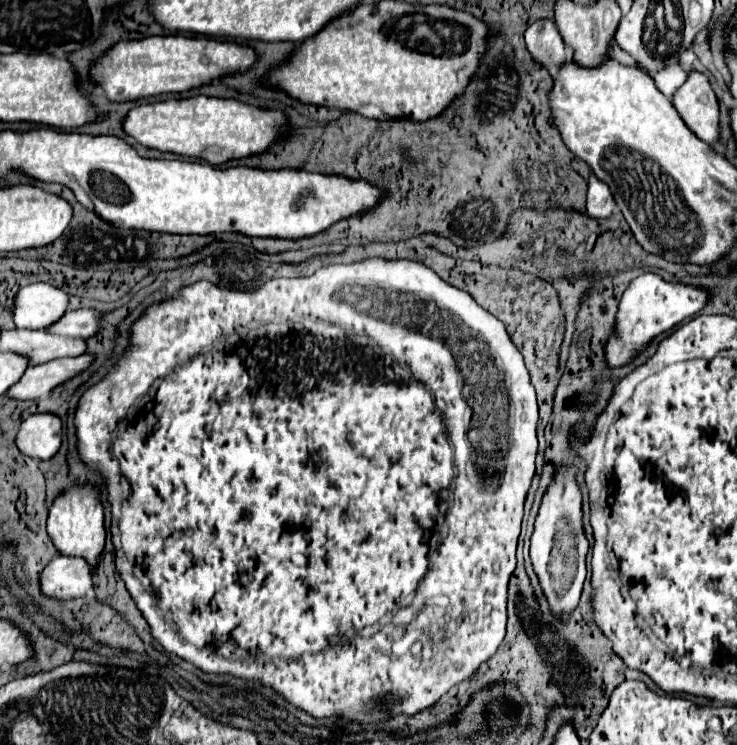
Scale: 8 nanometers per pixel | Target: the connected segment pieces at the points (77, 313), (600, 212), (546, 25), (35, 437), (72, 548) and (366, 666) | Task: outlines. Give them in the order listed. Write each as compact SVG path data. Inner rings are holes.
M73 310L59 318L55 324L47 326L45 332L57 336L71 336L71 338L89 338L99 330L99 312L95 310Z
M591 172L589 192L587 192L587 214L593 218L609 218L613 208L615 208L615 198L609 186Z
M537 20L525 32L525 42L531 56L545 68L565 60L565 44L553 20Z
M37 412L19 424L17 448L31 458L49 460L61 446L61 420L49 412Z
M73 486L65 490L49 508L47 518L47 534L59 554L63 556L79 556L87 560L87 564L95 570L99 564L99 554L105 544L105 526L103 526L103 506L97 498L97 492L91 486Z
M365 258L365 260L361 260L361 262L351 262L351 264L331 264L331 266L325 266L325 268L319 268L319 270L317 270L317 272L315 272L315 274L313 274L313 276L301 276L301 278L271 278L271 280L269 280L269 282L265 282L265 284L263 284L263 286L261 286L261 288L257 288L257 290L253 290L253 292L249 292L249 290L235 290L235 288L223 288L223 286L217 286L217 284L211 284L211 282L207 282L207 280L199 280L199 282L195 282L195 284L189 284L189 286L183 286L183 288L179 288L179 292L177 292L177 296L171 296L171 298L167 298L167 300L161 300L161 302L155 302L155 304L151 304L151 306L147 306L147 308L145 308L145 310L143 310L143 314L141 314L141 316L139 316L139 318L137 318L137 320L135 320L135 322L133 322L133 324L131 324L131 328L129 328L129 338L127 338L127 340L129 340L129 346L127 346L127 348L125 348L125 352L123 352L123 354L121 354L121 358L119 358L119 360L117 360L117 362L115 362L115 364L113 364L113 366L111 366L111 370L109 370L109 372L107 372L107 374L105 374L105 376L103 376L103 378L101 378L101 380L99 380L99 382L97 382L97 384L93 384L93 386L91 386L91 388L87 388L87 392L83 392L83 396L81 396L81 398L79 398L79 404L77 404L77 410L75 410L75 438L77 438L77 452L79 452L79 460L81 460L81 462L83 462L83 464L85 464L85 466L87 466L87 468L89 468L89 470L93 470L93 472L99 472L99 474L101 474L101 476L103 476L103 480L104 480L104 485L105 485L105 488L106 488L106 491L107 491L107 500L109 500L109 503L110 503L110 504L111 504L111 509L112 509L112 514L113 514L113 518L115 518L115 519L116 519L116 520L119 520L119 533L111 533L111 535L112 535L112 542L113 542L113 545L114 545L114 553L115 553L115 557L116 557L116 558L115 558L115 564L116 564L116 569L117 569L117 571L118 571L118 572L133 572L133 573L134 573L134 574L135 574L135 578L136 578L136 579L138 579L138 580L139 580L139 584L133 584L133 585L130 585L130 584L129 584L129 586L127 586L127 589L128 589L128 591L129 591L129 593L130 593L130 595L131 595L131 596L132 596L132 598L133 598L133 600L135 600L135 604L137 604L137 608L139 608L139 610L141 610L141 614L143 614L143 618L145 618L145 620L147 620L147 624L149 624L149 626L151 626L151 636L153 636L153 638L155 638L155 640L157 640L157 642L159 642L159 644L161 644L161 646L163 646L163 648L165 648L165 652L169 652L169 654L175 654L175 656L178 656L178 657L179 657L179 658L181 658L181 659L183 659L183 660L185 660L185 661L187 661L187 662L190 662L190 663L191 663L191 664L193 664L193 665L194 665L194 666L196 666L196 667L197 667L197 668L199 668L199 670L203 670L203 672L213 672L213 674L231 674L231 676L233 676L233 678L237 678L237 680L241 680L241 682L243 682L243 684L241 684L241 686L243 686L243 688L245 688L245 690L249 690L249 692L261 692L261 690L263 690L263 688L269 688L269 690L273 690L273 692L277 692L277 694L279 694L279 696L281 696L281 698L283 698L283 700L285 700L285 702L287 702L287 704L291 704L291 706L295 706L295 708L299 708L299 710L303 710L303 712L307 712L307 714L309 714L309 716L311 716L311 718L315 718L315 720L327 720L327 718L347 718L347 720L351 720L351 722L357 722L357 724L379 724L379 722L385 722L385 720L389 720L389 718L393 718L393 716L397 716L397 714L405 714L405 716L413 716L413 714L417 714L417 712L421 712L421 710L425 710L425 708L431 708L431 706L435 706L435 704L437 704L437 700L439 700L439 698L441 698L441 696L443 696L443 694L447 694L447 692L449 692L449 690L451 690L451 688L453 688L453 686L455 686L455 684L459 684L459 682L463 682L463 680L467 680L467 678L471 678L471 676L473 676L473 674L475 674L475 672L477 672L477 670L479 670L479 666L481 666L481 664L483 664L483 662L487 662L487 660L489 660L489 658L491 658L491 656L493 656L493 654L495 654L495 652L497 652L497 648L499 648L499 644L501 644L501 642L503 642L503 638L505 638L505 624L507 624L507 590L509 590L509 578L511 578L511 574L513 574L513 570L515 570L515 548L517 548L517 538L519 538L519 534L521 534L521 522L523 522L523 504L525 504L525 498L527 498L527 492L529 492L529 488L531 488L531 482L533 482L533 476L535 476L535 456L537 456L537 422L539 422L539 414L537 414L537 398L535 398L535 388L533 388L533 384L531 384L531 376L529 376L529 370L527 370L527 366L525 366L525 362L523 362L523 356L521 356L521 352L519 352L519 350L517 350L517 346L515 346L515 344L513 344L513 342L511 342L511 338L509 338L509 334L507 334L507 332L505 332L505 328L503 328L503 324L501 324L501 322L499 322L499 320L497 320L497 318L495 318L495 316L493 316L493 314L491 314L491 312L485 312L485 308L481 308L481 306L479 306L479 304L477 304L477 302L475 302L475 300L473 300L473 296L469 296L469 292L465 292L465 290L459 290L459 288L453 288L453 286L451 286L451 284L445 284L445 280L441 280L441 278L439 278L439 276L437 276L437 274L435 274L435 272L433 272L433 270L431 270L431 268L427 268L427 266L425 266L425 264L421 264L421 262L415 262L415 260L383 260L383 258ZM251 312L267 312L267 314L269 314L269 316L287 316L287 318L275 318L275 320L269 320L269 322L255 322L255 318L253 318L253 314L251 314ZM111 438L113 438L113 442L111 442L111 452L113 452L113 456L115 456L115 458L117 458L117 460L119 460L119 466L121 466L121 488L119 488L119 468L117 468L117 462L113 462L113 458L111 458L111 456L109 456L109 440L111 440ZM449 442L451 442L451 444L459 444L459 452L461 452L461 454L459 454L459 464L457 464L457 475L456 475L456 478L455 478L455 460L453 460L453 452L455 452L455 450L451 450L451 444L449 444ZM453 478L455 478L455 490L454 490L454 497L453 497L453 502L452 502L452 506L451 506L451 508L450 508L450 509L449 509L449 502L447 502L447 500L445 500L445 490L449 490L449 488L451 488L451 484L453 484ZM487 492L489 492L489 494L491 494L491 496L489 496L489 498L483 498L483 494L487 494ZM134 562L139 562L139 564L141 564L141 568L143 568L143 570L145 570L145 572L134 572L134 567L135 567L135 563L134 563ZM413 592L415 592L415 596L413 596L413 600L411 600L411 604L409 604L409 606L407 606L407 608L399 608L399 606L401 606L401 602L403 602L403 598L405 598L405 596L411 596L411 594L413 594ZM439 594L443 594L443 596L447 596L447 598L449 598L449 600L447 600L447 604L433 604L433 606L427 606L427 602L425 602L425 600L427 600L427 598L431 598L431 596L439 596Z

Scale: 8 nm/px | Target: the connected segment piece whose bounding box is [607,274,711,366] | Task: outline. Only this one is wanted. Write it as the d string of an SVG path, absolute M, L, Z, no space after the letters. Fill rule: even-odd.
M657 274L637 276L623 292L619 312L617 312L617 334L611 336L607 344L607 364L609 366L627 364L633 356L637 356L637 352L641 352L649 344L651 338L681 324L687 318L693 318L709 302L711 302L711 290L703 286L683 284L677 280L669 282Z

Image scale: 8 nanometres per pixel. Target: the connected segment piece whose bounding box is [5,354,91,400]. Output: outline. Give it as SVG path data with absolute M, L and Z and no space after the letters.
M83 354L75 358L57 358L53 362L31 366L25 370L21 380L5 392L5 396L11 400L39 400L47 396L51 388L81 372L89 362L91 356Z

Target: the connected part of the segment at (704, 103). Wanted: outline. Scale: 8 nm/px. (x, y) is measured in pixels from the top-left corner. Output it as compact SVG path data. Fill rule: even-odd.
M691 70L685 84L673 94L673 106L685 120L687 128L707 144L719 138L719 108L717 98L703 74Z

